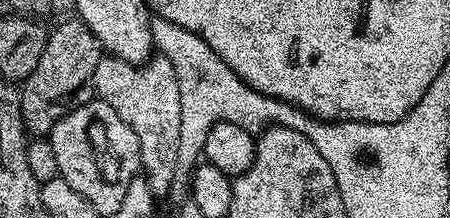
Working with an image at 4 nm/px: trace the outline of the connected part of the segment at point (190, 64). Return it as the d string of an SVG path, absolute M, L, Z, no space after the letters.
M153 16L152 44L159 56L170 59L170 67L174 67L174 75L178 79L178 99L182 103L182 127L178 127L176 181L171 191L173 198L185 196L192 170L201 160L208 128L214 123L238 123L238 127L253 135L263 133L271 125L290 127L290 131L298 131L306 135L306 139L311 139L314 133L320 131L321 120L309 117L304 110L297 109L290 103L254 91L254 87L241 81L240 76L201 37L178 27L178 23L170 23L166 19Z

